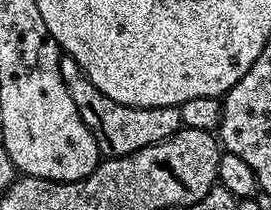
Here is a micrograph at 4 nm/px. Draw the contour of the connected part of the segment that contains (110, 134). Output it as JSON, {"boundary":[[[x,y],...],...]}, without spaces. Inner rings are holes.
{"boundary":[[[60,55],[59,69],[61,78],[69,90],[69,98],[73,98],[73,106],[77,106],[77,114],[81,114],[85,126],[89,126],[99,151],[104,157],[132,156],[145,146],[153,146],[157,142],[174,136],[182,125],[183,119],[178,107],[134,108],[125,106],[121,102],[113,102],[113,98],[101,94],[101,90],[97,90],[97,86],[89,82],[89,78],[72,56]]]}

